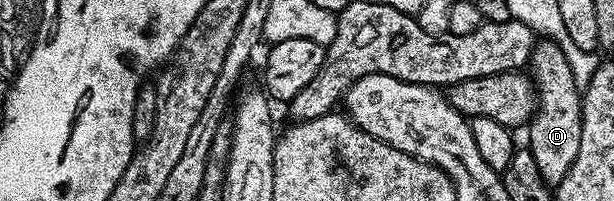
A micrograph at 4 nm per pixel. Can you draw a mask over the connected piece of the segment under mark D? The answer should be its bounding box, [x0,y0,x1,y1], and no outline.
[528,41,583,185]

